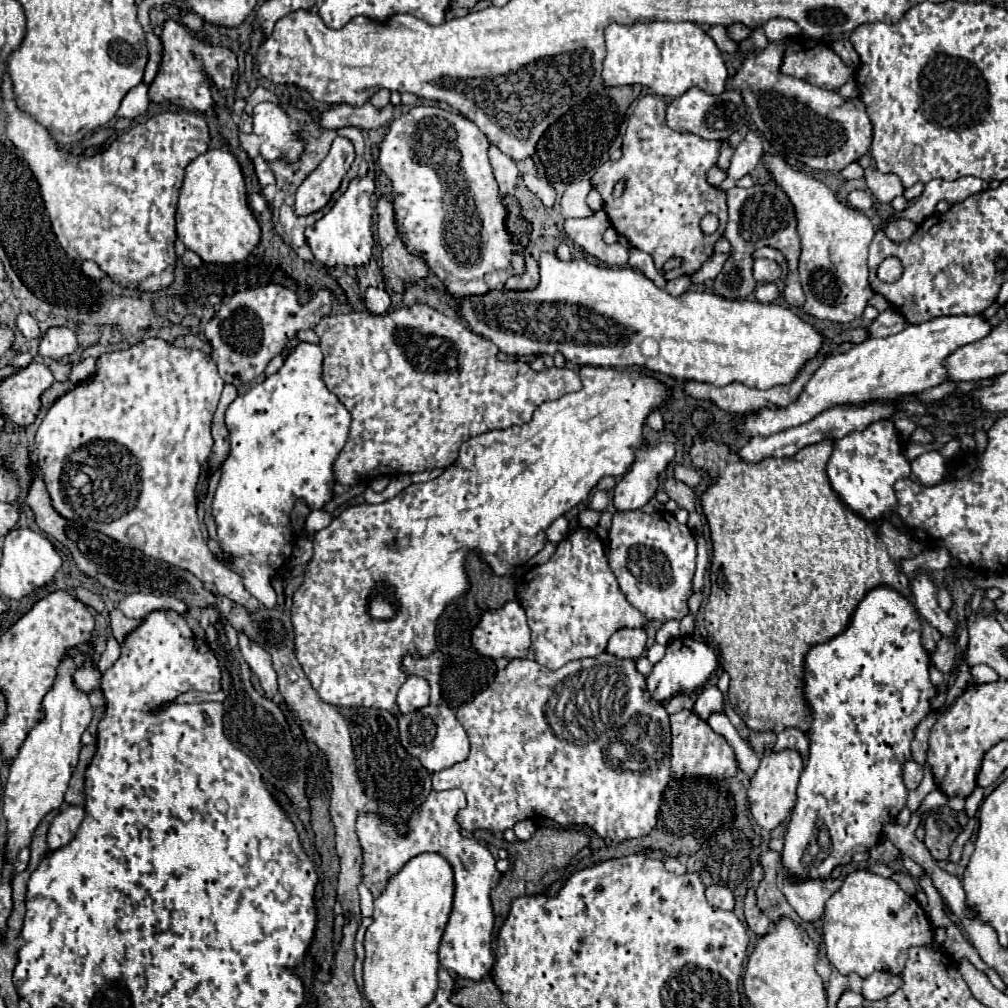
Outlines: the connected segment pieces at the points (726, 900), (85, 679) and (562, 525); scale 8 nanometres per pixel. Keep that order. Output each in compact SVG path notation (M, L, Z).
M711 885L705 890L707 901L723 911L733 911L735 907L735 897L731 893L731 889L721 887L721 885Z
M87 657L83 661L83 665L75 671L73 681L79 687L79 691L83 691L85 695L101 689L101 671L93 667L93 657Z
M559 517L555 520L555 523L547 529L547 539L553 541L553 543L559 543L559 541L565 537L567 527L569 527L569 521L567 521L565 517Z

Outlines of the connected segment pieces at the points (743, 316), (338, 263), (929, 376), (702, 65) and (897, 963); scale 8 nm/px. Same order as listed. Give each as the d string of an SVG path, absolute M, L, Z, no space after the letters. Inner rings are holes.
M553 253L539 257L541 281L531 291L493 291L483 297L459 299L463 317L471 329L493 341L507 355L555 355L561 351L575 365L593 367L643 367L679 381L705 381L717 387L743 383L755 389L771 389L791 383L803 365L823 347L823 335L789 307L749 299L725 299L711 291L685 291L679 297L655 287L643 273L621 267L597 267L579 261L561 261Z
M373 173L365 177L357 177L349 183L347 191L337 199L323 219L315 221L309 229L305 229L307 245L313 253L313 261L327 267L361 267L371 261L373 255L373 231L371 231L371 195L375 191Z
M947 315L921 325L909 325L897 335L867 339L855 345L849 353L827 357L793 405L785 409L761 409L757 413L745 415L737 429L749 437L767 437L783 429L807 423L815 415L835 405L857 405L877 397L899 397L901 393L923 393L949 379L945 359L951 353L963 345L983 339L989 335L989 331L991 325L983 315Z
M653 21L653 23L635 23L635 25L609 25L605 29L607 59L603 63L603 81L605 85L643 85L661 97L679 97L691 87L699 87L705 93L719 95L727 85L727 67L717 49L715 41L705 33L703 27L695 23L673 23L673 21Z
M857 869L845 877L839 891L825 905L823 939L827 957L839 973L857 973L865 979L877 969L901 973L909 947L931 945L933 931L915 897L907 895L893 879L875 875L869 869Z

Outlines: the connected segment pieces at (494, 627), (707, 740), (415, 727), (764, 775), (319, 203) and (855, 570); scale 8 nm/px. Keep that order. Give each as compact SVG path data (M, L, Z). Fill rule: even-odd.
M507 601L501 609L485 609L477 621L477 625L471 631L471 643L473 649L479 655L491 657L491 659L517 659L517 657L527 657L529 645L531 645L531 629L527 625L525 611L517 601Z
M683 709L671 715L671 775L699 777L713 783L727 781L739 769L735 753L723 735L717 735L695 711Z
M427 705L413 713L399 717L399 739L403 747L425 765L431 773L447 769L457 761L463 761L469 753L469 739L463 725L447 705Z
M793 749L771 751L761 757L761 765L759 765L755 777L751 779L751 785L747 791L749 803L751 803L751 815L757 821L757 825L771 831L793 811L795 799L797 799L795 789L797 789L803 767L805 767L805 761L803 761L801 753L797 753Z
M337 137L331 145L329 155L319 163L319 167L299 185L295 193L295 213L311 215L323 209L333 193L339 189L341 179L349 171L355 159L353 143L345 137Z
M707 435L705 437L695 437L693 439L693 445L689 449L689 457L691 457L693 467L705 471L711 477L711 485L701 493L701 507L703 507L703 513L707 517L707 523L709 523L709 529L711 529L711 541L713 541L711 595L709 595L709 601L705 605L705 629L717 641L719 651L721 651L721 657L723 657L723 669L731 677L729 691L727 691L729 701L731 701L733 709L739 713L739 717L753 731L773 731L773 733L781 733L787 727L795 727L795 729L801 729L801 731L809 731L809 727L811 727L811 711L809 711L809 707L805 703L805 697L803 697L805 653L809 651L809 647L815 645L815 643L825 643L831 637L839 635L847 627L853 611L857 609L857 605L861 603L861 599L865 597L865 593L869 589L877 587L877 585L889 585L889 587L897 589L901 595L911 597L909 581L907 581L907 577L905 577L899 561L905 559L905 557L915 557L917 553L923 551L923 545L915 537L901 535L893 527L893 523L889 519L865 521L861 515L857 515L855 511L851 511L841 501L837 497L837 493L831 489L829 477L825 473L825 465L829 461L831 453L833 453L833 443L829 443L829 439L825 439L821 443L813 443L813 445L803 447L801 451L797 451L793 457L787 457L787 459L767 457L767 459L763 459L759 463L747 463L735 451L731 451L729 445L719 445L719 443L715 443Z

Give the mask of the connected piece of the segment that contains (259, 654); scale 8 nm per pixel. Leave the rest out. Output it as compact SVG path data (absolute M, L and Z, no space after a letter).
M239 633L239 649L241 649L243 659L249 663L251 671L259 677L265 697L269 697L269 699L275 697L279 687L277 687L277 673L271 665L269 653L265 653L265 649L261 649L257 643L249 641L249 637L245 637L243 633Z

